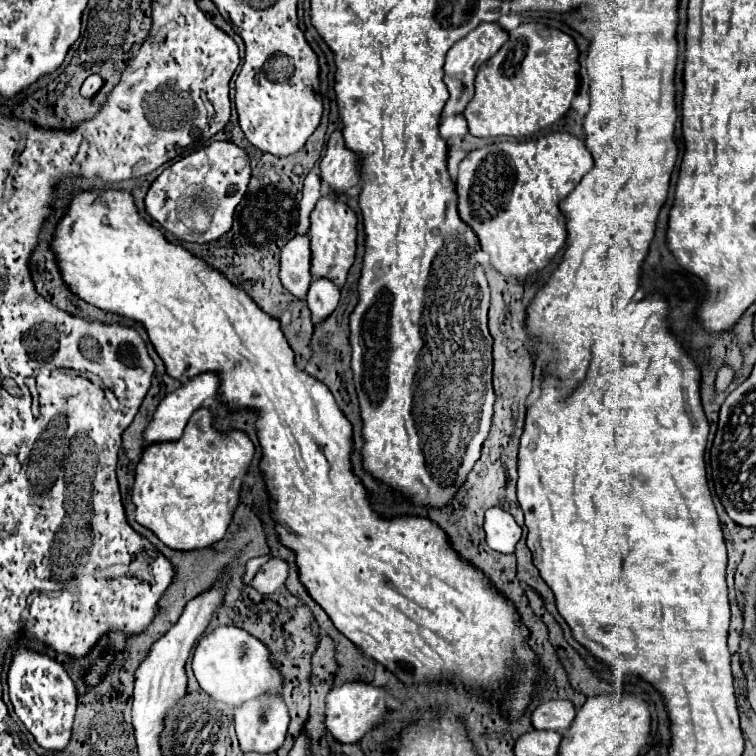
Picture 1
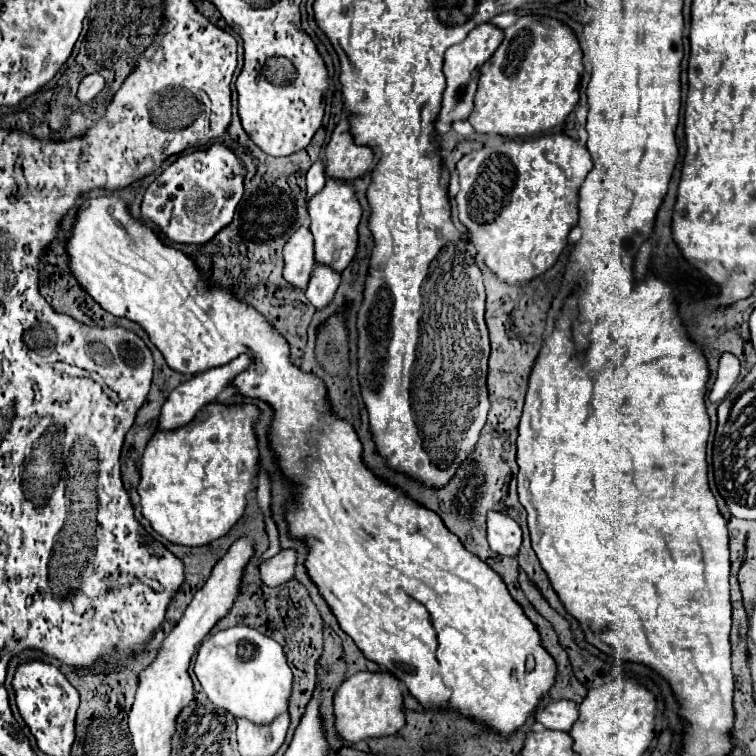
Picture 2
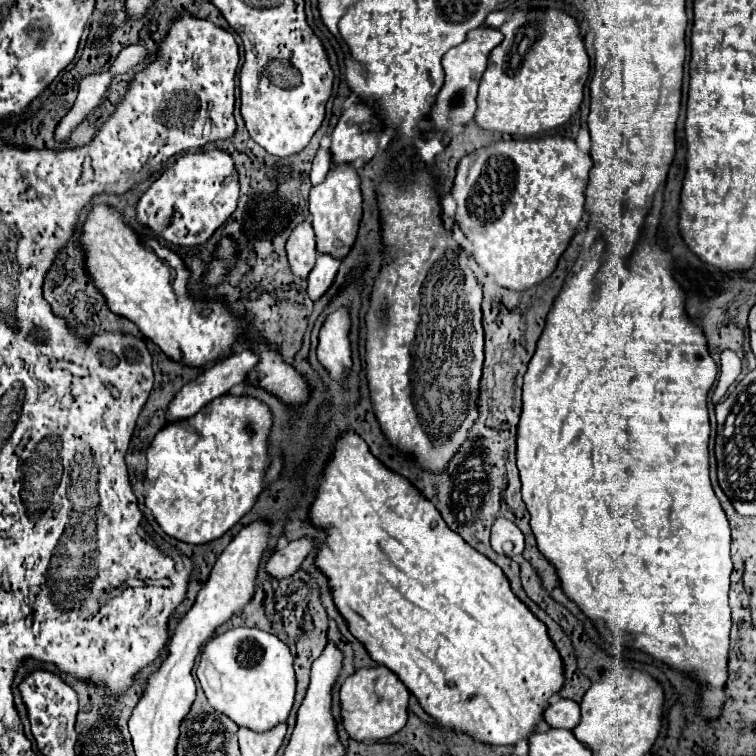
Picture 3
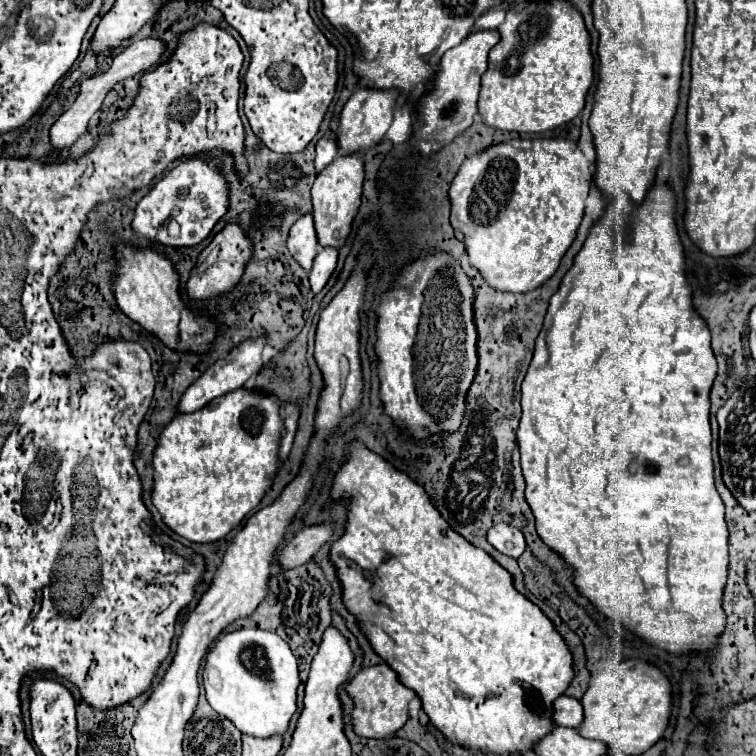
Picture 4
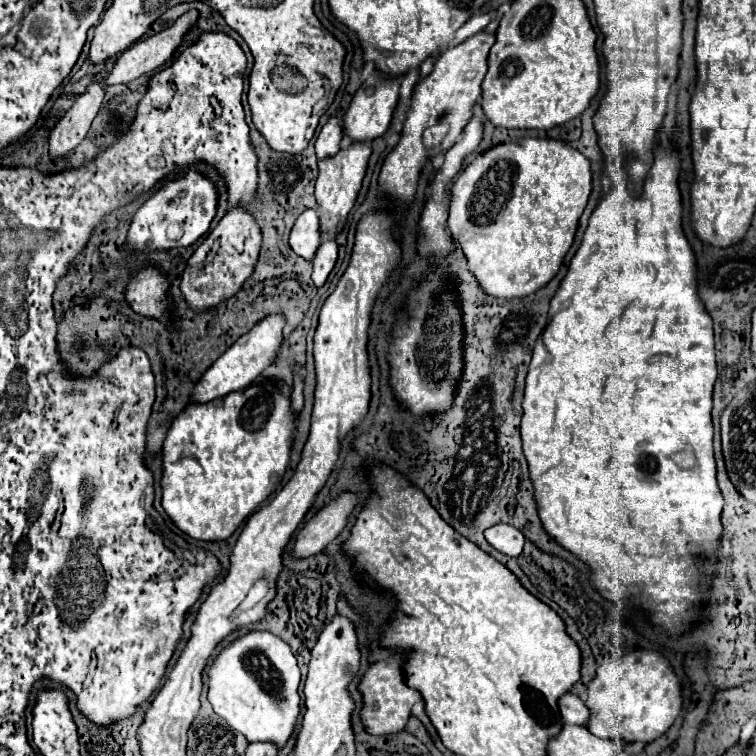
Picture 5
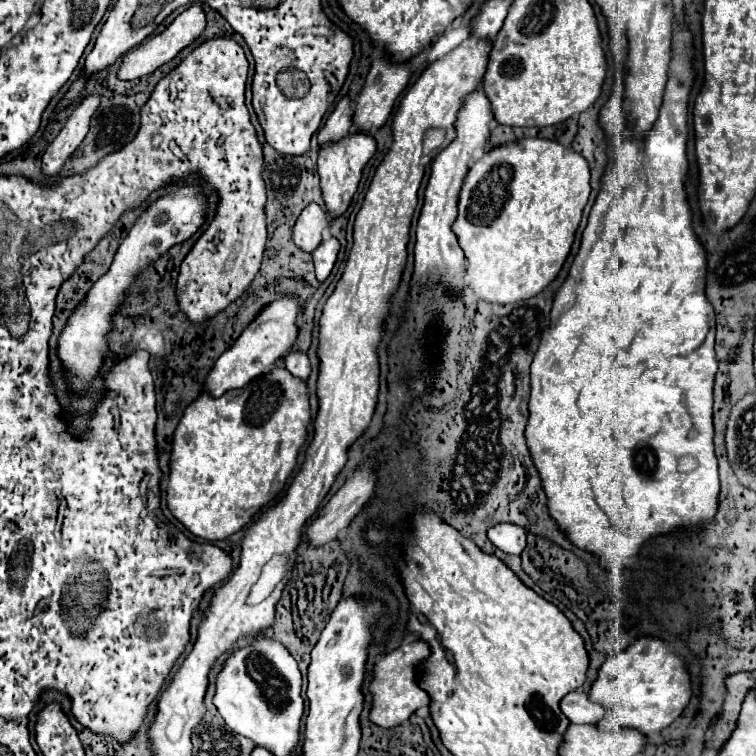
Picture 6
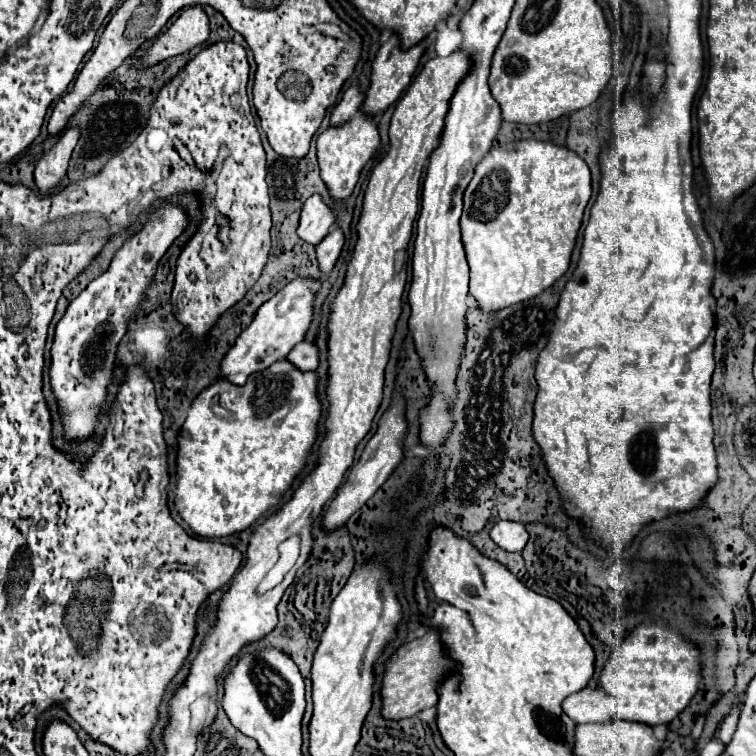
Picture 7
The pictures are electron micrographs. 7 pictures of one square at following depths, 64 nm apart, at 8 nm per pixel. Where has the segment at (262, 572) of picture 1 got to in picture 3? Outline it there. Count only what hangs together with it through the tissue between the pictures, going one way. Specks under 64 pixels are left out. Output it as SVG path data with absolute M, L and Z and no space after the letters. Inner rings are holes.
M302 538L302 540L290 542L286 548L276 550L276 552L270 556L270 560L266 562L264 570L266 570L272 578L276 578L276 580L288 578L288 576L292 576L292 574L300 568L302 560L304 560L304 558L308 556L308 552L312 552L312 550L314 550L314 544L312 544L310 538Z

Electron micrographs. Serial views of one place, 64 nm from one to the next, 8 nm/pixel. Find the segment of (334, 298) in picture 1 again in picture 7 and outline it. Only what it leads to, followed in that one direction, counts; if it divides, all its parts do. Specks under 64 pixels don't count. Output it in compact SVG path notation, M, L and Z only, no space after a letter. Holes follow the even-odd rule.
M334 228L318 246L316 246L316 258L318 258L318 266L320 266L320 272L322 274L330 274L330 270L334 268L338 256L340 256L340 250L342 250L342 244L344 244L344 234L342 230Z

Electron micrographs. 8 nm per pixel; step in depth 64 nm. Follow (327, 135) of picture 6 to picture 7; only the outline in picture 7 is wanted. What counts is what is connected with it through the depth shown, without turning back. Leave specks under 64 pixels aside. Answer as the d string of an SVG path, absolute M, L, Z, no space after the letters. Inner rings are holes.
M350 86L342 100L338 102L338 106L334 108L332 116L330 116L330 126L338 126L340 122L348 122L352 116L356 116L360 112L360 104L362 104L362 94L358 90L358 86Z

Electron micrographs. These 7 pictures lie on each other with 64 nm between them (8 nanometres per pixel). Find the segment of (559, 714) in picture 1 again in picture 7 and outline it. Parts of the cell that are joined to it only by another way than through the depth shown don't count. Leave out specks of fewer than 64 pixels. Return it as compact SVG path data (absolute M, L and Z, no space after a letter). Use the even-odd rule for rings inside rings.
M584 688L580 692L574 692L568 696L562 704L564 712L576 722L576 724L586 724L586 722L610 722L620 708L620 700L612 698L604 692Z

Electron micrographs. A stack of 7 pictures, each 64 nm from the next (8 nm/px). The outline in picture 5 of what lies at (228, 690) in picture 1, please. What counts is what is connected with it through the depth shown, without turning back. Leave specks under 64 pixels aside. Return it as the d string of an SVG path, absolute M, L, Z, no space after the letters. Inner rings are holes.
M252 630L244 636L238 636L236 640L228 642L220 654L214 658L210 670L208 670L208 700L218 716L222 716L234 730L246 736L250 742L274 742L276 746L284 746L294 730L296 718L300 714L300 696L298 696L298 684L300 684L300 668L296 664L296 658L290 650L290 646L274 636L272 632L264 630Z

